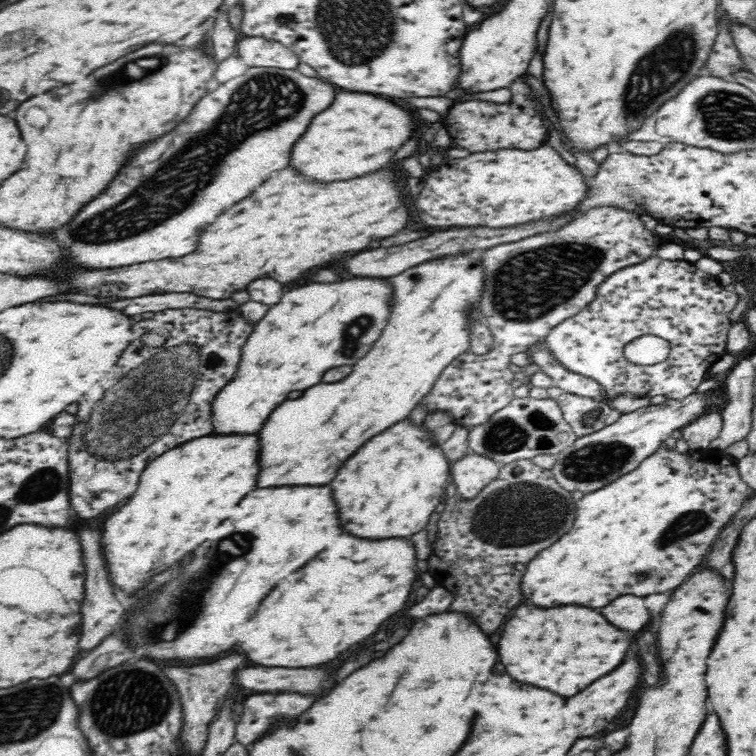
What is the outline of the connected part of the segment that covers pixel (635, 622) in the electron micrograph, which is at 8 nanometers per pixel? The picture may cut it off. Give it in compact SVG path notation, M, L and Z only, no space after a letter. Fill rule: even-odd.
M620 596L618 600L610 602L606 608L600 610L608 622L612 622L620 630L638 632L650 622L648 608L642 598L638 596Z

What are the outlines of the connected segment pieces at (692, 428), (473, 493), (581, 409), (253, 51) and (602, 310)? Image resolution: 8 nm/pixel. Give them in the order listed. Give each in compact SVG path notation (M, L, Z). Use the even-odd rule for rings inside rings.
M714 405L700 418L682 427L683 439L686 440L690 449L709 451L710 443L718 438L723 427L722 407Z
M476 453L452 462L450 474L456 484L457 495L462 500L476 498L499 475L500 467L494 460Z
M562 392L556 399L563 411L563 418L577 437L588 436L623 416L610 402Z
M250 37L235 44L236 52L248 66L264 66L264 68L296 68L298 56L290 52L287 46L276 40L264 40Z
M654 254L646 257L646 260L643 260L641 263L631 265L632 266L626 268L620 268L620 270L614 272L614 274L610 274L604 282L597 286L594 298L589 303L586 303L586 306L580 310L580 312L577 312L574 316L563 320L558 326L552 328L544 340L546 341L548 349L556 355L556 359L558 359L562 365L568 369L572 369L572 371L579 375L584 375L585 377L596 380L603 388L603 394L608 395L610 399L629 394L630 396L637 396L638 398L665 396L670 400L684 400L684 398L688 398L690 394L694 394L696 388L704 382L706 374L709 372L709 368L712 364L718 362L718 360L727 353L727 334L733 323L732 319L730 319L730 314L732 314L732 311L736 308L739 295L736 292L724 290L724 286L718 283L718 278L710 276L710 274L706 274L706 272L702 272L702 270L698 270L695 263L691 263L685 258L682 260L666 260ZM646 335L659 336L669 342L670 352L667 358L662 362L648 366L628 361L624 356L624 346L626 346L628 342L632 342L632 340Z

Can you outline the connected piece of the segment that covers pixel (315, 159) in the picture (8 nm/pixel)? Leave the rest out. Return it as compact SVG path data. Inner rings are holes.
M340 92L334 104L314 118L306 136L294 146L292 166L320 182L350 180L380 170L418 130L418 120L406 106L366 92Z

